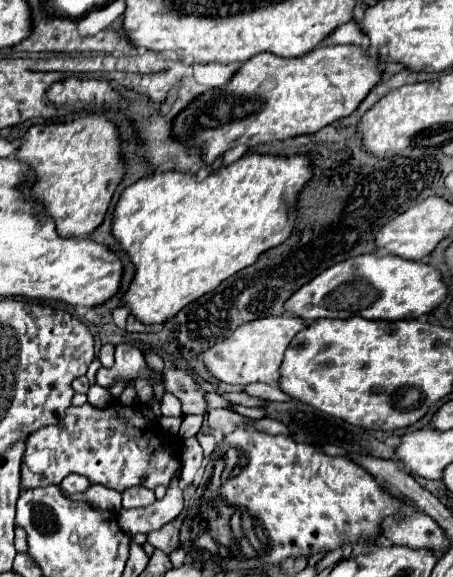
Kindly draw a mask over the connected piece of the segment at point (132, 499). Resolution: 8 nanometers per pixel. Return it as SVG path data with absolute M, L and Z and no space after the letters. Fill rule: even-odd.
M127 488L127 492L123 492L123 508L141 508L153 504L155 500L155 492L147 488Z

